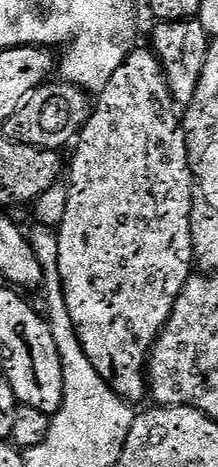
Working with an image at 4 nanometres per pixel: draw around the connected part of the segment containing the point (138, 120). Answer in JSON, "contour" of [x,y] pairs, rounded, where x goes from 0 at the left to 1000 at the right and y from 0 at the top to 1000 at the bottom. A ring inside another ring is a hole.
{"contour":[[[628,101],[573,126],[564,139],[514,156],[472,195],[445,197],[440,218],[427,223],[413,257],[367,274],[349,289],[358,317],[339,334],[312,340],[312,448],[294,448],[303,471],[257,488],[261,501],[303,503],[284,529],[266,537],[266,589],[284,595],[284,632],[294,655],[339,690],[367,739],[385,756],[404,756],[404,773],[422,773],[422,790],[459,799],[459,807],[518,837],[601,867],[628,867],[651,852],[679,846],[679,779],[688,756],[706,749],[706,732],[725,715],[752,704],[780,672],[798,666],[807,645],[872,600],[881,574],[894,570],[890,510],[881,507],[881,456],[890,454],[890,381],[862,345],[862,310],[853,308],[853,281],[835,272],[821,231],[784,206],[780,184],[766,182],[761,158],[743,135],[702,107],[679,101]]]}

